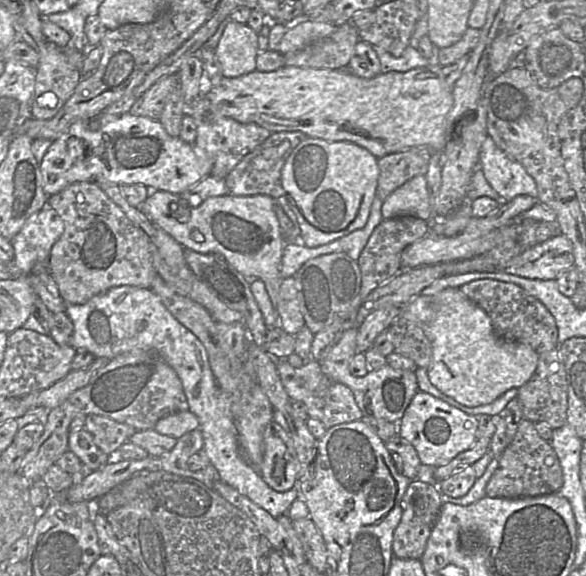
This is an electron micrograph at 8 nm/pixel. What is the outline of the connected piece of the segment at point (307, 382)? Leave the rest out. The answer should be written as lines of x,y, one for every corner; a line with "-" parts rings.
275,358
277,370
291,400
304,403
308,417
318,419
327,429
356,420
363,419
363,413
355,402
350,388
327,377
319,362
308,360
301,367
293,367
287,362
287,358

